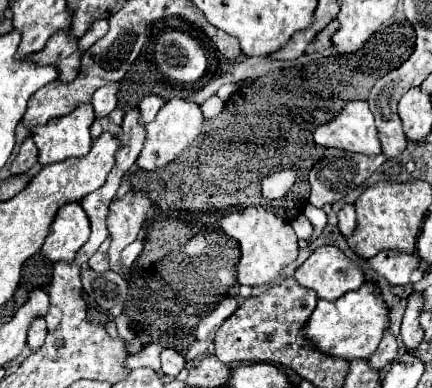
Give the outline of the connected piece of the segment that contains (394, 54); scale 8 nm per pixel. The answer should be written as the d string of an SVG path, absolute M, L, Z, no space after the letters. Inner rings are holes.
M394 21L384 31L376 31L356 53L320 57L302 67L288 67L254 81L244 81L226 101L222 113L204 121L192 147L188 147L174 165L156 171L138 169L130 175L130 189L146 191L162 213L180 209L206 213L228 207L262 207L290 223L308 203L308 171L324 153L324 147L314 143L312 131L332 121L346 103L366 99L370 87L388 71L400 67L412 49L414 27L408 21ZM284 169L298 171L296 183L282 199L264 199L260 181Z

